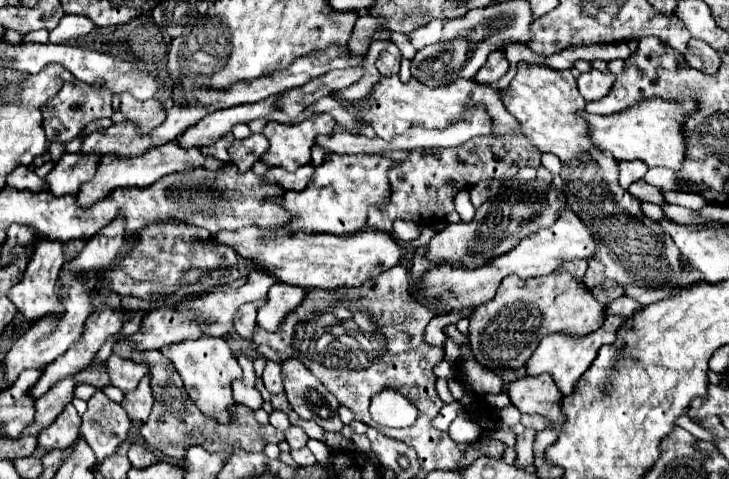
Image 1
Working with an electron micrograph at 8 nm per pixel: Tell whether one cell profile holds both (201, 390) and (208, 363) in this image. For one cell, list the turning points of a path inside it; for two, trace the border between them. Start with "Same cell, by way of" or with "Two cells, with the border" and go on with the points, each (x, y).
Same cell, by way of (211, 379)

